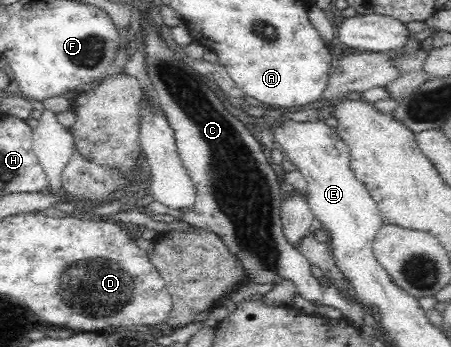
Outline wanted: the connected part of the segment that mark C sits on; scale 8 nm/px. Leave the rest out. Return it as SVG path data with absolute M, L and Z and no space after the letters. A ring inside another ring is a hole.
M145 17L140 21L143 33L143 43L145 44L145 66L155 97L158 99L160 109L167 117L171 128L174 130L178 153L185 167L187 174L193 181L196 188L196 200L191 207L183 209L181 216L183 222L194 224L199 228L212 230L222 236L227 248L239 257L239 262L243 265L245 273L249 275L249 281L255 285L272 283L278 278L291 281L297 287L296 293L300 294L307 302L317 306L328 306L340 310L343 318L358 329L362 329L364 308L360 304L352 304L345 298L341 298L339 292L333 288L324 288L320 280L312 274L310 262L299 252L297 247L291 246L287 237L283 234L283 227L280 217L282 207L281 192L285 187L283 179L279 178L271 167L269 157L262 143L257 141L246 125L231 116L221 100L207 88L207 84L201 79L199 73L184 63L176 59L174 53L161 37L157 30L153 28Z

